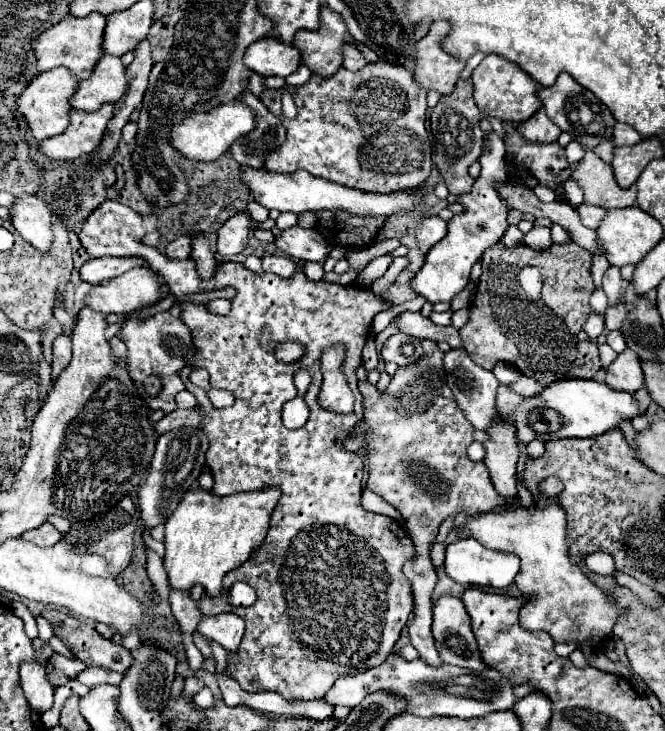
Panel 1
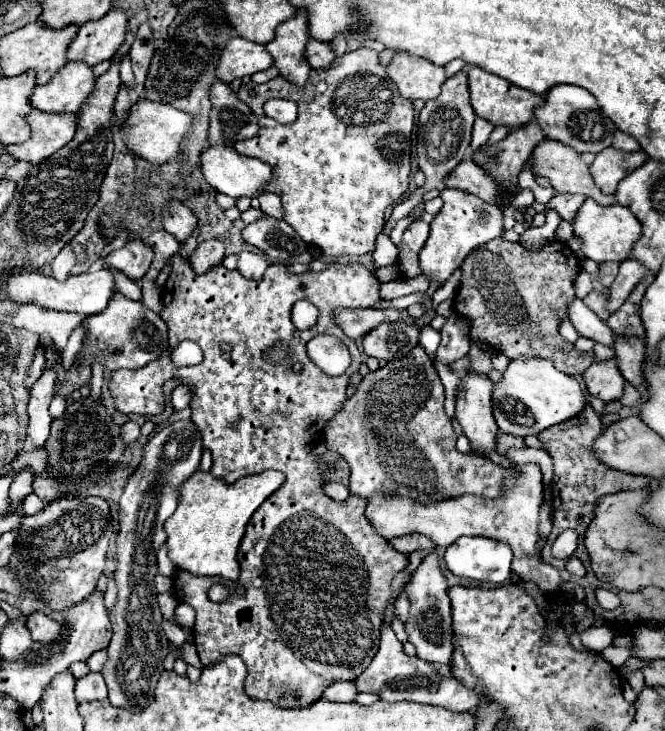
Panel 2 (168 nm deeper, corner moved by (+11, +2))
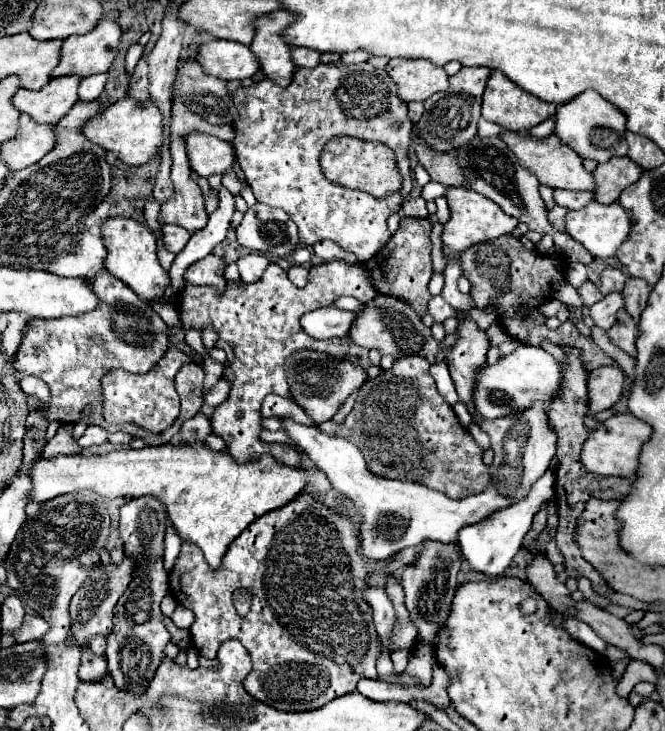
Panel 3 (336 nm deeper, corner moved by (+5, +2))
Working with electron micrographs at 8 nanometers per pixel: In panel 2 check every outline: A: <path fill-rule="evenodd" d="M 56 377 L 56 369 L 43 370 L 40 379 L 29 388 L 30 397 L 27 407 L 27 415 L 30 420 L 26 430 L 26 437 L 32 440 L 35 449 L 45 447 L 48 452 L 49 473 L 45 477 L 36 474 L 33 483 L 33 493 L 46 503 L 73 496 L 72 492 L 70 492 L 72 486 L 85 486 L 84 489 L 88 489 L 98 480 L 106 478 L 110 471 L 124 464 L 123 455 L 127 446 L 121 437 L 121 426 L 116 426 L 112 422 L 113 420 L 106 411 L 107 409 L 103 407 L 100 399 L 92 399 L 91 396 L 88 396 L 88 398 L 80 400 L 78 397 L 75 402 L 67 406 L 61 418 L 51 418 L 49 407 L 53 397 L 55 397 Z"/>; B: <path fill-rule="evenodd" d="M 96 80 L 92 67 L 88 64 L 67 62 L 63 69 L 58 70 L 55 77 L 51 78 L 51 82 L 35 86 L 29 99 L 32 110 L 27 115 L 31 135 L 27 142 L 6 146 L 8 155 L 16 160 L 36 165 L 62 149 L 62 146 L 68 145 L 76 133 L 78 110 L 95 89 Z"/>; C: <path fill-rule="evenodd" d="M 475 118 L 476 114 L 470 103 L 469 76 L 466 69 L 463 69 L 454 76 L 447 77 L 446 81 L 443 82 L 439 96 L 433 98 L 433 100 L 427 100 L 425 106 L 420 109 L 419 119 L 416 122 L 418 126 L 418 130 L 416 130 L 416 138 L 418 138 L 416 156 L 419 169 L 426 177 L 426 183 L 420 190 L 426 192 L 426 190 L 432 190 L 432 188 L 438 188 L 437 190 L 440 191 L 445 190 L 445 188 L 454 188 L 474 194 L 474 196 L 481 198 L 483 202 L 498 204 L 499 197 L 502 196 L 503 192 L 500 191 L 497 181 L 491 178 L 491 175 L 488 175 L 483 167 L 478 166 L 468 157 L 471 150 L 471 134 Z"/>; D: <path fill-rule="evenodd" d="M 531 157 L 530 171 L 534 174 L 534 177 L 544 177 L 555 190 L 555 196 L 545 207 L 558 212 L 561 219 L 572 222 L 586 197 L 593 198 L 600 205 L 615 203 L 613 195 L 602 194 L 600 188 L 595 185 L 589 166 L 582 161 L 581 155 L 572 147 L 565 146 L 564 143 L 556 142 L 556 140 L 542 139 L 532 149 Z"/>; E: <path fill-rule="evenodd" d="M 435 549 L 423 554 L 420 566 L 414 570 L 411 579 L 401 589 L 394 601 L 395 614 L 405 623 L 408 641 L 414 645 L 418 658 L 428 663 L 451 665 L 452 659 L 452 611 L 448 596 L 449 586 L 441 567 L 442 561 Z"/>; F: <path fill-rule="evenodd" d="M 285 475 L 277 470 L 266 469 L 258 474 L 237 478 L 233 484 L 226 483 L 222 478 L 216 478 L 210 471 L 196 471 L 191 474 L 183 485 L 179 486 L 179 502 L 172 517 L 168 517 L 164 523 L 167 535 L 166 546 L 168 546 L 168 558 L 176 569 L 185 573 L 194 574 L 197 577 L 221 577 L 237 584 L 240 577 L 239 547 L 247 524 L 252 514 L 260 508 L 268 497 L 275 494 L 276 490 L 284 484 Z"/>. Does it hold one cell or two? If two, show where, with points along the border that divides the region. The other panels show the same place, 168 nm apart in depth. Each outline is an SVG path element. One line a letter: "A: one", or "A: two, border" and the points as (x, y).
A: two, border (53, 419), (47, 440), (44, 443), (45, 446)
B: two, border (32, 109), (46, 112), (76, 113)
C: two, border (467, 156), (443, 179), (446, 187)
D: two, border (555, 193), (581, 193), (585, 197)
E: two, border (404, 588), (409, 602), (405, 623)
F: one

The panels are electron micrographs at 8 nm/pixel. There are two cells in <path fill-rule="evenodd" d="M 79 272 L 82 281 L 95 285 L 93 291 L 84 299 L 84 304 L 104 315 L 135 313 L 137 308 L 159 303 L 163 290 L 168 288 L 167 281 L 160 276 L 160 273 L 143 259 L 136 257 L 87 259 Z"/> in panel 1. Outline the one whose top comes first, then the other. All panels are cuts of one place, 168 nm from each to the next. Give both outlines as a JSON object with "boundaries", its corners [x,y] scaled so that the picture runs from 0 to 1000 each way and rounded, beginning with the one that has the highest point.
{"boundaries":[[[[153,352],[131,354],[119,369],[120,382],[138,390],[149,390],[155,386],[183,378],[194,368],[217,363],[218,357],[205,352],[171,353]]],[[[218,358],[217,363],[194,368],[183,378],[174,378],[174,380],[144,390],[126,409],[126,416],[143,425],[153,427],[156,431],[203,428],[206,421],[224,420],[239,415],[248,394],[253,394],[251,384]]]]}

